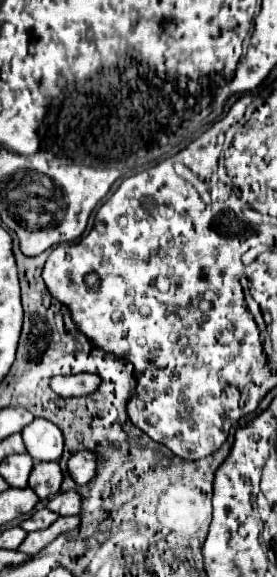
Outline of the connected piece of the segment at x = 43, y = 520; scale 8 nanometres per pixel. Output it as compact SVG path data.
M40 509L40 511L34 511L28 519L20 521L20 527L22 527L24 531L38 531L38 529L50 527L50 523L54 523L56 519L58 519L58 515L54 515L52 511Z

